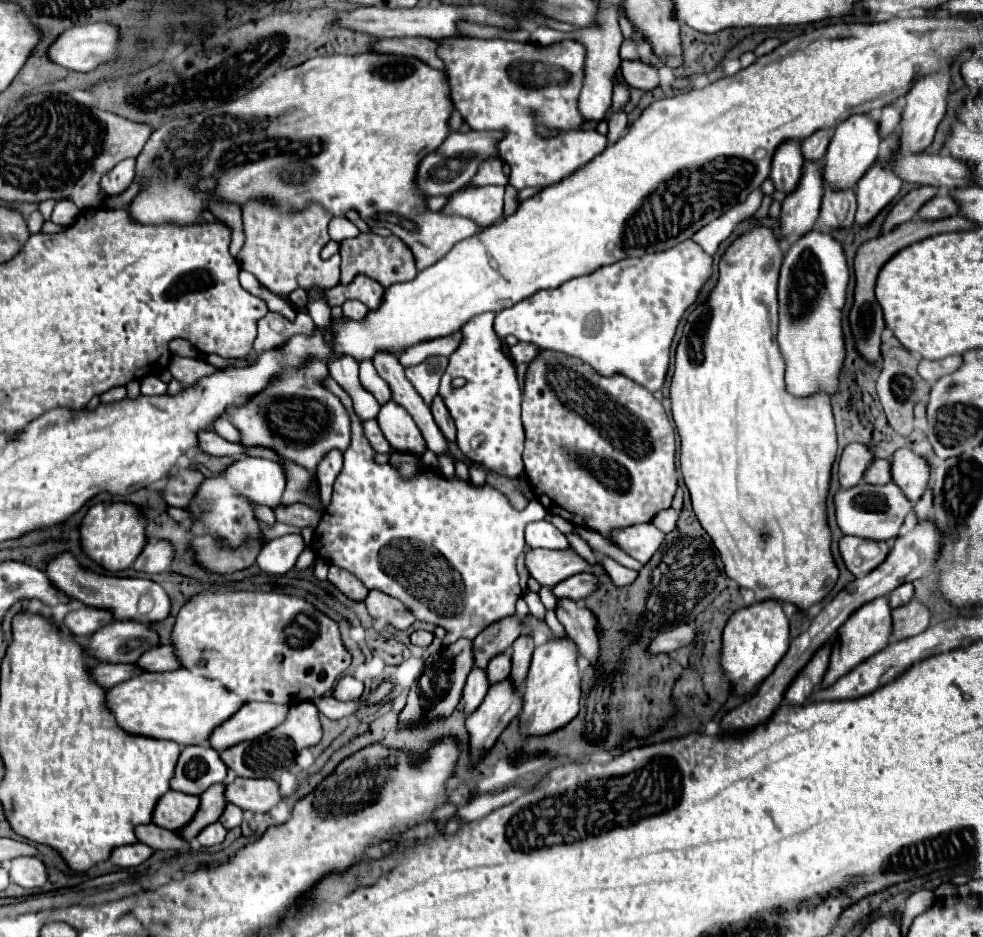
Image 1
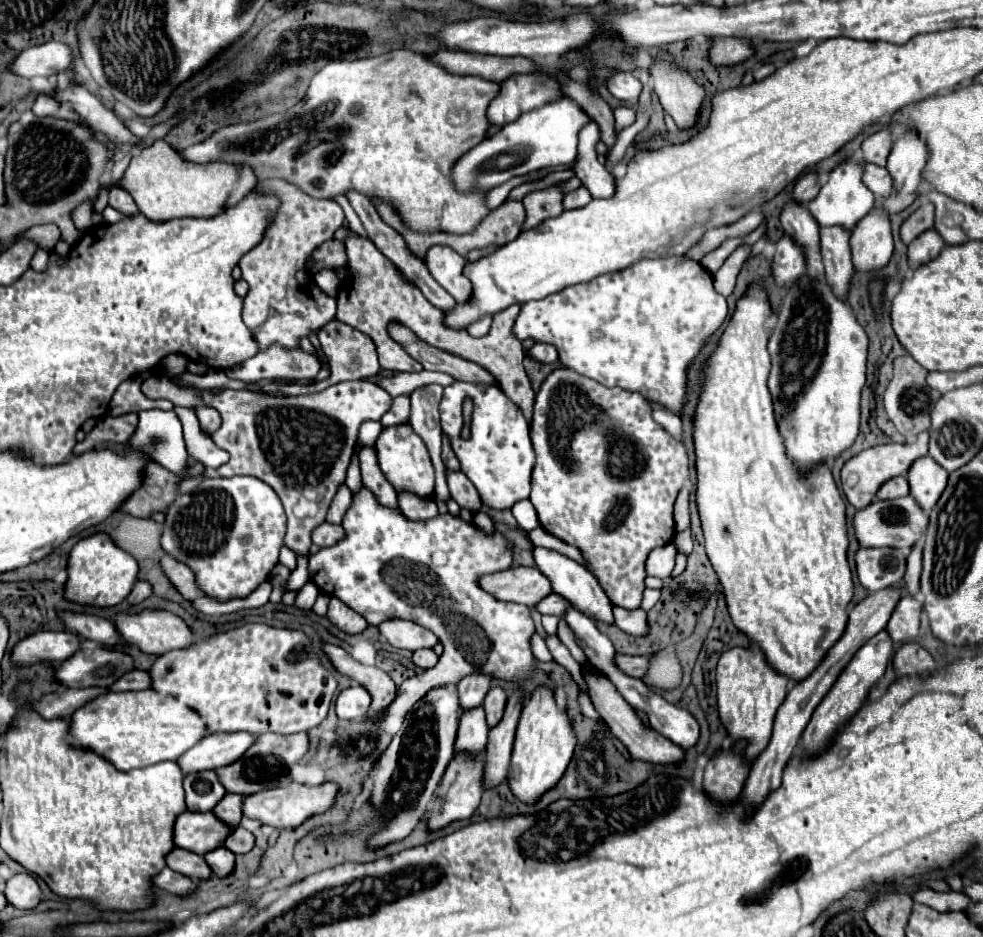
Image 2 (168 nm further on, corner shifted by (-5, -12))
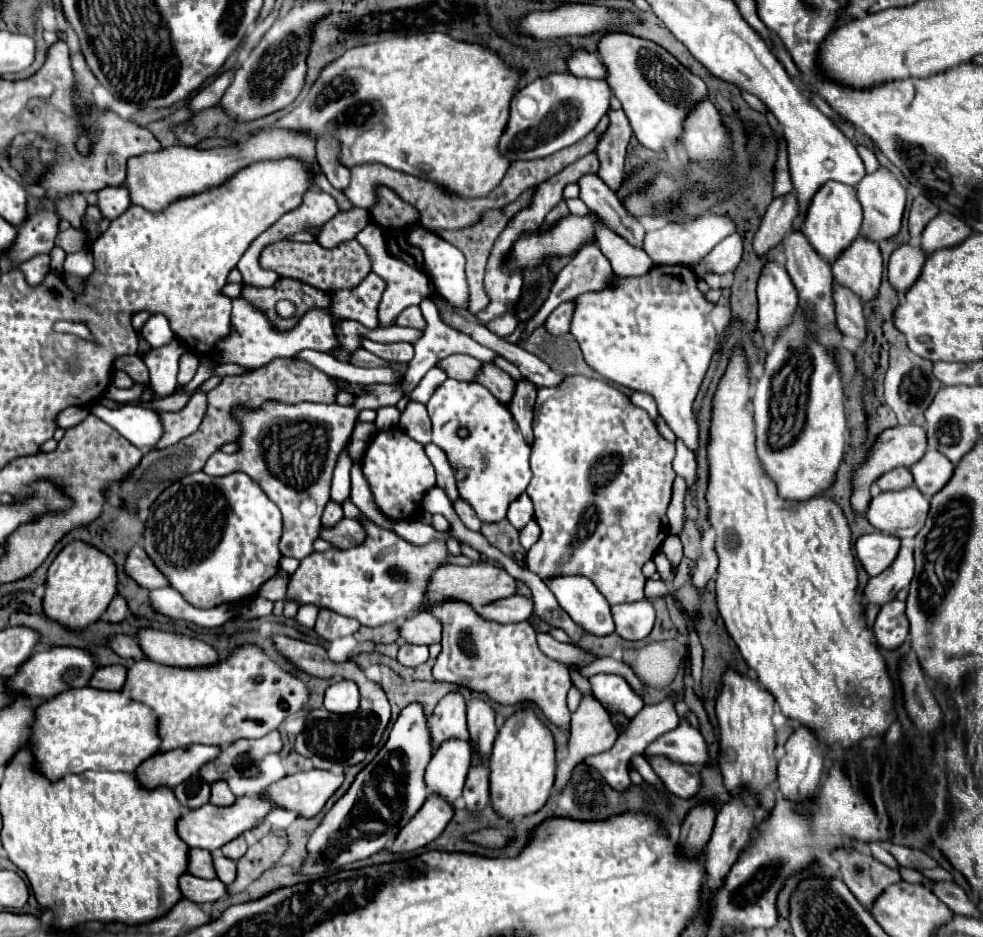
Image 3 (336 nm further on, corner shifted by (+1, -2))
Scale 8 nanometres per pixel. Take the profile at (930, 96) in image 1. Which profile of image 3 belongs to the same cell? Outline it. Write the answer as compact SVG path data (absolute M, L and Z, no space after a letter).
M880 168L878 172L864 176L862 182L858 184L856 192L858 192L858 202L862 206L862 212L864 212L860 236L866 240L872 240L872 242L882 242L882 240L896 236L900 232L900 226L902 226L906 192L900 186L900 182L892 176L892 172L888 168Z

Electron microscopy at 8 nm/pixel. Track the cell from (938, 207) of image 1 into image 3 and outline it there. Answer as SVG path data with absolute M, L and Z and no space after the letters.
M906 244L892 252L888 262L888 282L898 296L906 294L906 290L918 280L924 260L926 256L918 246Z

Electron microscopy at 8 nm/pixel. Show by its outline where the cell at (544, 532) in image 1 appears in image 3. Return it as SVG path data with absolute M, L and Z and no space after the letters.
M562 576L546 582L566 614L588 634L608 636L614 632L614 622L606 598L598 588L582 576Z

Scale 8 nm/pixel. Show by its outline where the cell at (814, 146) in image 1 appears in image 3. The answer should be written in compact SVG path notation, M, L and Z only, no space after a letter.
M792 192L788 196L772 200L752 242L756 256L764 256L770 248L778 246L786 238L786 234L792 230L792 218L796 214L798 202Z

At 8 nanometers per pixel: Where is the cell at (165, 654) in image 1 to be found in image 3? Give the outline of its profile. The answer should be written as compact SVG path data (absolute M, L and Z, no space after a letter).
M104 666L94 672L88 686L96 690L120 690L126 680L126 668L124 666Z

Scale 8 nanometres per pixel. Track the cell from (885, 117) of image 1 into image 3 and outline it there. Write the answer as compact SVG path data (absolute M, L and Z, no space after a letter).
M858 146L858 154L860 154L860 158L864 160L866 174L872 174L872 172L876 172L876 170L880 168L880 162L878 162L878 158L876 158L876 156L874 156L874 152L870 152L868 148L864 148L864 146Z

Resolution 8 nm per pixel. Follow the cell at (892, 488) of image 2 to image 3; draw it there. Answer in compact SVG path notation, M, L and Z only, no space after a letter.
M894 468L886 474L882 474L878 480L876 480L878 488L880 490L902 490L902 488L908 488L914 484L914 478L910 474L908 468Z

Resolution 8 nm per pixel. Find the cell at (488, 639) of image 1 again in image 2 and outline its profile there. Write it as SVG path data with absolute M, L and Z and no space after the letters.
M470 674L464 676L458 682L458 696L460 696L460 704L462 708L472 708L482 704L486 692L490 690L490 682L494 678L490 674Z

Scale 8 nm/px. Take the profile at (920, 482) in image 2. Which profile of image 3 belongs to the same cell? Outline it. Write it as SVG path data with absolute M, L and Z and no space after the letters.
M928 450L916 464L910 466L910 472L918 490L926 494L926 498L932 498L952 478L954 464L938 450Z

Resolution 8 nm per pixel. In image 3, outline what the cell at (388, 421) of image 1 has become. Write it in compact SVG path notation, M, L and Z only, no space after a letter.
M402 430L378 432L362 458L362 474L370 486L376 508L390 520L416 520L422 514L424 494L436 486L434 466L424 454L424 446L406 438Z

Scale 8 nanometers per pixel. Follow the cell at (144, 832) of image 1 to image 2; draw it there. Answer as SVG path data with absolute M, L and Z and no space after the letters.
M172 848L166 854L166 866L188 878L210 878L212 874L210 866L204 862L200 854L194 854L184 848Z

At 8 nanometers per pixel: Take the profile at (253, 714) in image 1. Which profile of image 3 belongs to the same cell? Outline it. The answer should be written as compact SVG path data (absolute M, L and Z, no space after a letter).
M188 746L186 750L170 750L170 754L154 754L138 766L138 784L144 790L162 786L174 790L174 786L190 778L190 774L198 774L202 762L216 758L220 750L220 746Z

